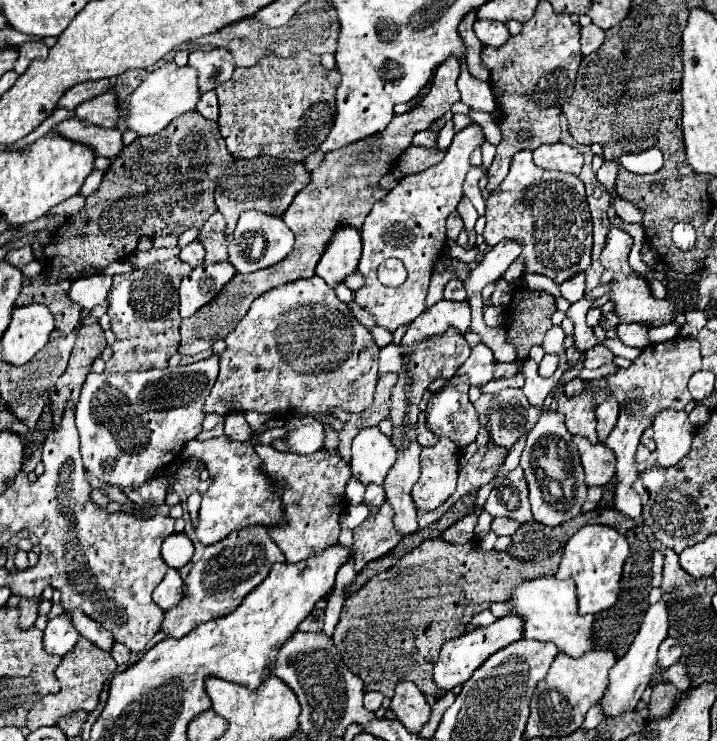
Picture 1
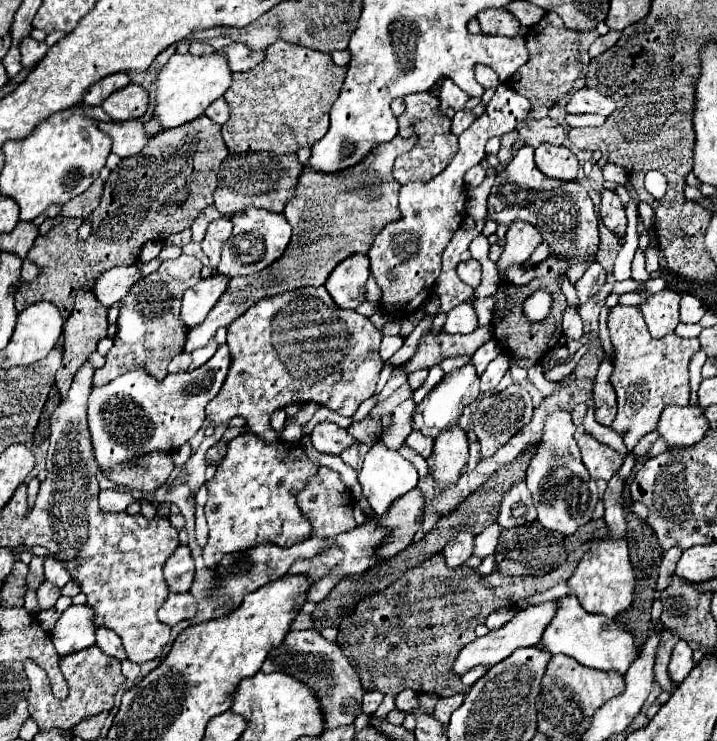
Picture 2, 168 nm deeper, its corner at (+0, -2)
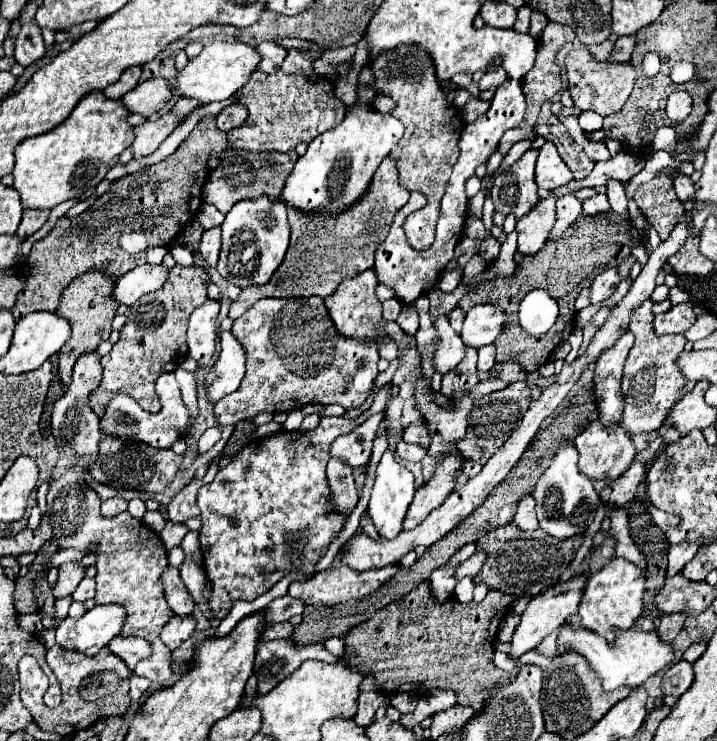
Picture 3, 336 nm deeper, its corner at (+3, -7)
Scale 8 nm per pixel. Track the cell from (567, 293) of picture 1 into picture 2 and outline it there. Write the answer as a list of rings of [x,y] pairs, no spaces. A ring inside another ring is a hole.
[[[593,263],[587,271],[585,271],[585,275],[577,281],[577,295],[579,295],[579,301],[581,303],[587,303],[593,295],[595,295],[595,291],[599,291],[603,285],[605,285],[605,279],[607,279],[607,273],[605,273],[605,269],[599,265],[599,263]]]

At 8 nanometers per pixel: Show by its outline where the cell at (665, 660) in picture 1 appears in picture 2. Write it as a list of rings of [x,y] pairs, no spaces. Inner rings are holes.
[[[679,641],[673,649],[671,655],[671,663],[669,663],[669,677],[673,683],[681,683],[689,671],[695,667],[693,659],[691,659],[691,647],[687,645],[687,641]]]

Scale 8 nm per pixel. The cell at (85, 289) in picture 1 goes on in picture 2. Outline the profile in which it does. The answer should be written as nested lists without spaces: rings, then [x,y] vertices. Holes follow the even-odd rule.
[[[137,263],[113,267],[111,271],[105,271],[101,279],[95,281],[93,293],[99,299],[99,303],[103,303],[105,307],[111,307],[119,303],[139,279],[143,279],[143,273]]]

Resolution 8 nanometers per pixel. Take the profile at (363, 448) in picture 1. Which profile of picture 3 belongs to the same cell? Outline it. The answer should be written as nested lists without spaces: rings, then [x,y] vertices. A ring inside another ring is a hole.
[[[386,450],[384,456],[380,458],[378,466],[376,466],[376,478],[374,478],[374,486],[372,486],[372,494],[370,494],[370,502],[368,502],[368,514],[370,514],[380,536],[394,538],[394,536],[400,534],[402,520],[406,516],[406,510],[408,510],[412,498],[414,498],[414,476],[412,476],[412,472],[406,466],[402,466],[400,462],[396,462],[392,452]]]

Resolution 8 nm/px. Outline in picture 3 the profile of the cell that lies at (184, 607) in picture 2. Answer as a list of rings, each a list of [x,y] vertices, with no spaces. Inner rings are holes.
[[[174,616],[168,624],[164,624],[160,638],[170,650],[174,650],[194,632],[194,628],[196,620],[192,616]]]

